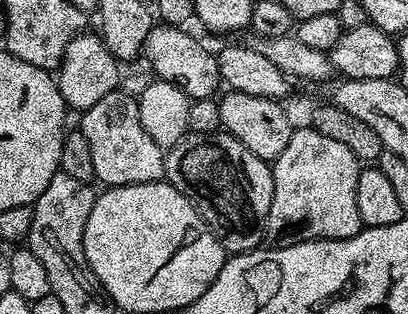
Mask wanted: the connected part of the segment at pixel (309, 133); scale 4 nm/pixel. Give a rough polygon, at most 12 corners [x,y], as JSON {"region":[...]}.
{"region":[[295,128],[273,162],[265,240],[355,237],[360,162]]}

